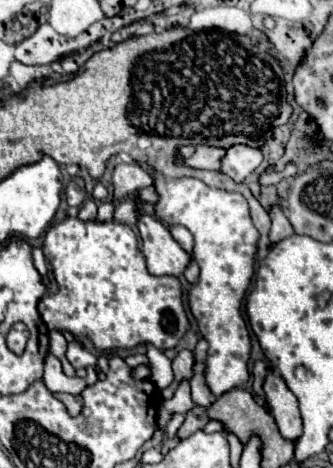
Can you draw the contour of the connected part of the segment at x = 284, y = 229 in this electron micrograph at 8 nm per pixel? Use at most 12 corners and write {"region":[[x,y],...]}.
{"region":[[270,210],[270,242],[280,242],[294,234],[284,212]]}

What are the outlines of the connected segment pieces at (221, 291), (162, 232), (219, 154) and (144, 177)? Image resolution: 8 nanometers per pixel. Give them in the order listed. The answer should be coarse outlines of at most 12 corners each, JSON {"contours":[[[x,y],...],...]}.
{"contours":[[[156,176],[156,218],[186,226],[188,304],[214,396],[248,380],[240,308],[258,230],[242,194]],[[156,218],[138,220],[154,276],[180,276],[192,256]],[[198,150],[184,164],[219,171],[226,150]],[[118,164],[112,174],[116,203],[150,186],[138,164]]]}

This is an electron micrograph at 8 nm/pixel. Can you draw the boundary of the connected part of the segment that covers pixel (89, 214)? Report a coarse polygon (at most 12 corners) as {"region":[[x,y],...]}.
{"region":[[92,198],[82,204],[78,218],[94,220],[98,204]]}

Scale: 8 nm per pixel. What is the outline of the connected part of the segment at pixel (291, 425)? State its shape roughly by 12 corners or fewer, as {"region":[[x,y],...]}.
{"region":[[276,372],[264,394],[280,434],[296,442],[302,418],[296,396]]}

